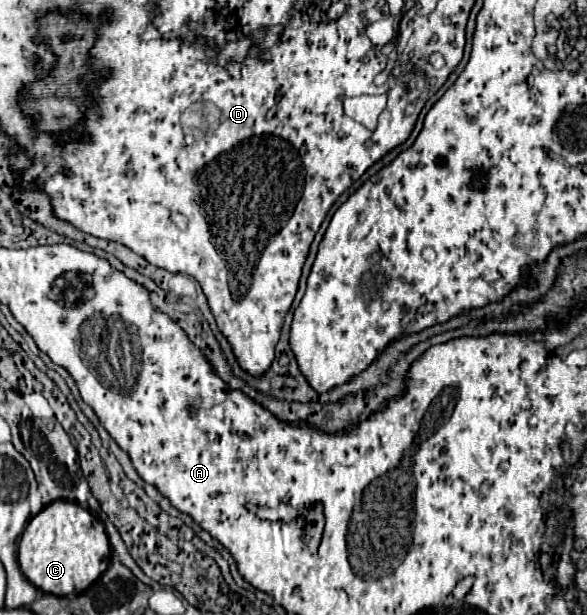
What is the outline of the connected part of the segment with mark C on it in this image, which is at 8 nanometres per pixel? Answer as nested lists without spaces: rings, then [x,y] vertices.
[[[54,501],[34,515],[18,545],[22,573],[44,593],[72,595],[90,587],[108,567],[110,541],[104,525],[86,509],[70,501]]]

